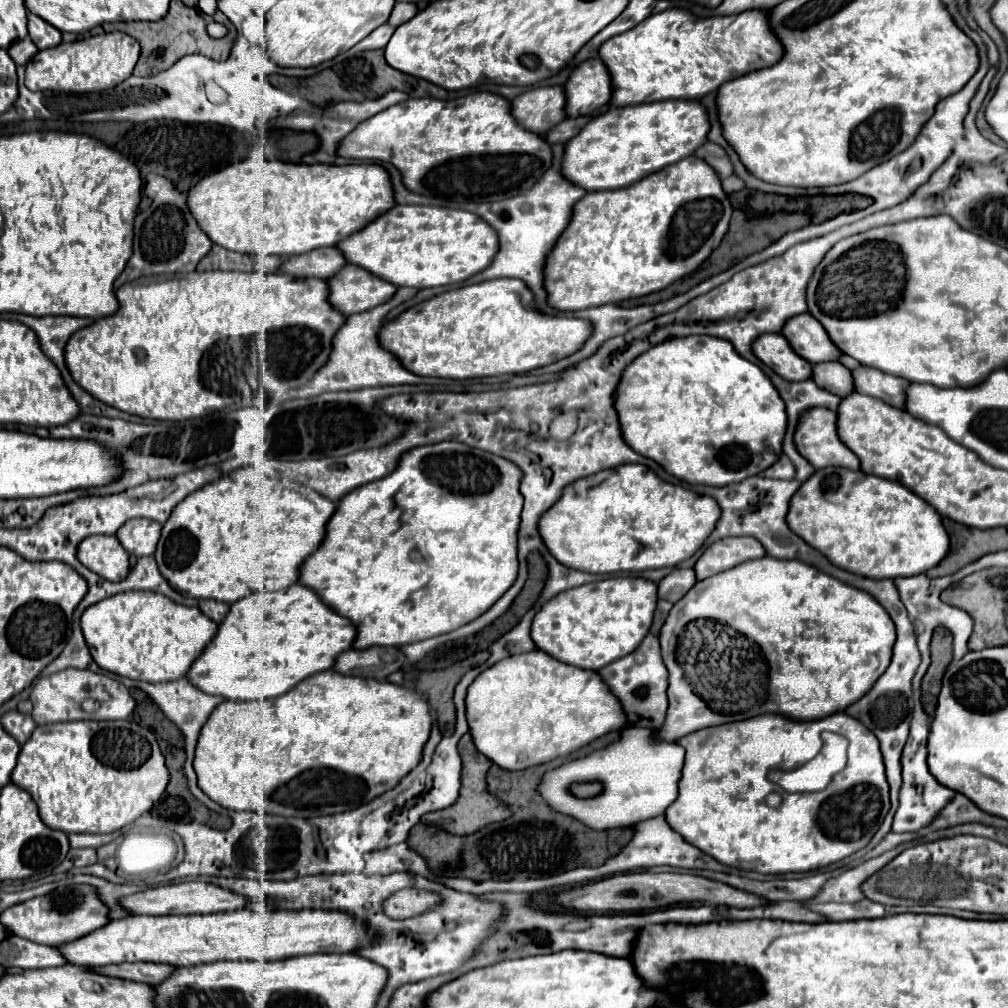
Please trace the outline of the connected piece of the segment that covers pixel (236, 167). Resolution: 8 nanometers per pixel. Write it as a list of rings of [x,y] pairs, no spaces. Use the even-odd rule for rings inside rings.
[[[247,158],[229,164],[227,168],[199,180],[187,192],[187,206],[193,218],[199,222],[199,228],[211,238],[213,244],[219,244],[227,250],[241,254],[291,256],[291,254],[305,254],[321,246],[335,246],[351,232],[361,230],[365,224],[381,216],[389,208],[393,208],[395,198],[389,174],[379,164],[331,166],[331,164],[291,164],[279,160]]]

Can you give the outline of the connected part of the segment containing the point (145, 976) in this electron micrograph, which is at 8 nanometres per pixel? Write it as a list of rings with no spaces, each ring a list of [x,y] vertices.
[[[133,962],[133,964],[113,964],[113,966],[97,966],[91,968],[91,972],[101,974],[101,976],[111,976],[111,978],[121,978],[121,980],[131,980],[131,982],[141,982],[155,986],[161,982],[163,976],[171,974],[175,968],[167,964],[149,964],[149,962]]]

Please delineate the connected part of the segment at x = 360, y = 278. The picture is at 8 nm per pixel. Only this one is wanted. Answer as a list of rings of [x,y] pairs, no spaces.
[[[345,264],[339,274],[327,280],[327,286],[331,306],[343,316],[379,306],[379,302],[387,302],[387,298],[395,292],[389,282],[353,264]]]

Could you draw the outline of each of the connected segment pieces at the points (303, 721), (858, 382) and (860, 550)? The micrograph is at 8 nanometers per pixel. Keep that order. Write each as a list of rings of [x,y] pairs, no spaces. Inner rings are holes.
[[[335,670],[319,672],[311,678],[305,678],[299,682],[295,688],[291,688],[287,694],[273,698],[273,700],[255,700],[255,702],[231,702],[225,700],[221,702],[211,716],[207,718],[205,726],[201,728],[201,734],[197,738],[197,748],[195,748],[195,760],[193,768],[197,774],[197,784],[199,788],[219,806],[227,810],[251,810],[251,812],[261,812],[261,814],[279,814],[285,818],[291,816],[301,816],[301,818],[315,818],[315,816],[325,816],[325,814],[337,814],[337,812],[347,812],[351,808],[359,808],[373,798],[381,796],[383,792],[395,788],[401,778],[419,764],[423,746],[429,740],[431,732],[431,712],[423,696],[419,696],[413,690],[407,690],[403,686],[395,686],[391,682],[379,682],[373,678],[357,678],[357,676],[343,676]]]
[[[857,366],[855,370],[851,370],[851,374],[855,392],[861,394],[863,390],[863,394],[867,396],[875,396],[895,408],[905,408],[905,388],[909,386],[905,378],[885,374],[869,366]]]
[[[841,466],[819,468],[799,486],[789,502],[787,524],[835,566],[865,578],[923,574],[943,560],[949,546],[937,510],[901,482]]]

